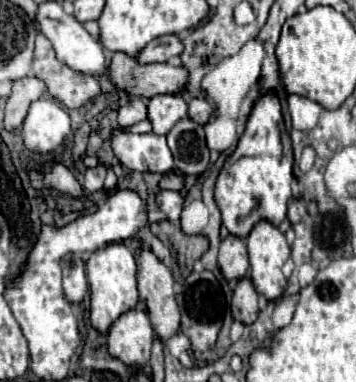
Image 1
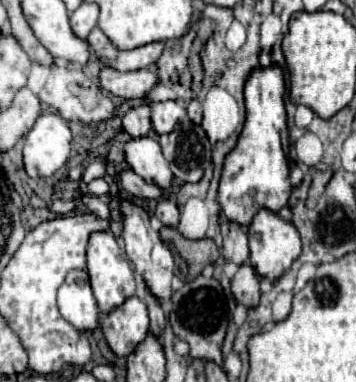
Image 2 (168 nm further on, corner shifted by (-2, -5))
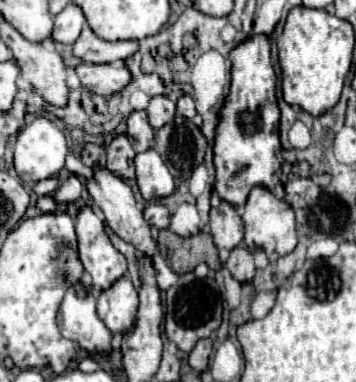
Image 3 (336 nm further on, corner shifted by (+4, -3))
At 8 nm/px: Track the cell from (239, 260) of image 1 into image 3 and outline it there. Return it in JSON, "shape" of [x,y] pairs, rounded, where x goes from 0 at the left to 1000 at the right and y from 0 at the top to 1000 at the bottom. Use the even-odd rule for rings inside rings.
{"shape":[[[618,526],[612,542],[590,547],[590,599],[612,652],[657,652],[685,626],[674,558],[652,531],[635,526]]]}

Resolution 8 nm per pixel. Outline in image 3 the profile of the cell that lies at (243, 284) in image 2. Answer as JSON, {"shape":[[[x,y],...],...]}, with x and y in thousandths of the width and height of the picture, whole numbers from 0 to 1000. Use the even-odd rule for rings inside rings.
{"shape":[[[669,641],[646,657],[646,673],[635,683],[635,704],[674,736],[674,741],[691,741],[691,736],[708,736],[713,725],[713,678],[708,678],[708,657],[685,641]]]}

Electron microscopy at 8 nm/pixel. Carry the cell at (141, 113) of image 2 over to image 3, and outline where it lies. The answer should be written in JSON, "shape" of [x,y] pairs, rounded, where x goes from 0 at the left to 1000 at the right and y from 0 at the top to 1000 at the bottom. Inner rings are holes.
{"shape":[[[376,291],[354,322],[360,322],[360,353],[371,364],[371,390],[382,401],[421,390],[427,364],[433,364],[433,338],[416,322],[410,291]]]}

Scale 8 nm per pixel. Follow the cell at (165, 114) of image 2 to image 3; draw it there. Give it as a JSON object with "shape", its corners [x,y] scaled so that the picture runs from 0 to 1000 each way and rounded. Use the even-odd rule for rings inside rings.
{"shape":[[[444,249],[444,254],[427,254],[421,259],[421,275],[416,275],[416,312],[421,312],[421,327],[433,338],[449,338],[455,327],[466,327],[489,296],[494,296],[494,270],[461,249]]]}

